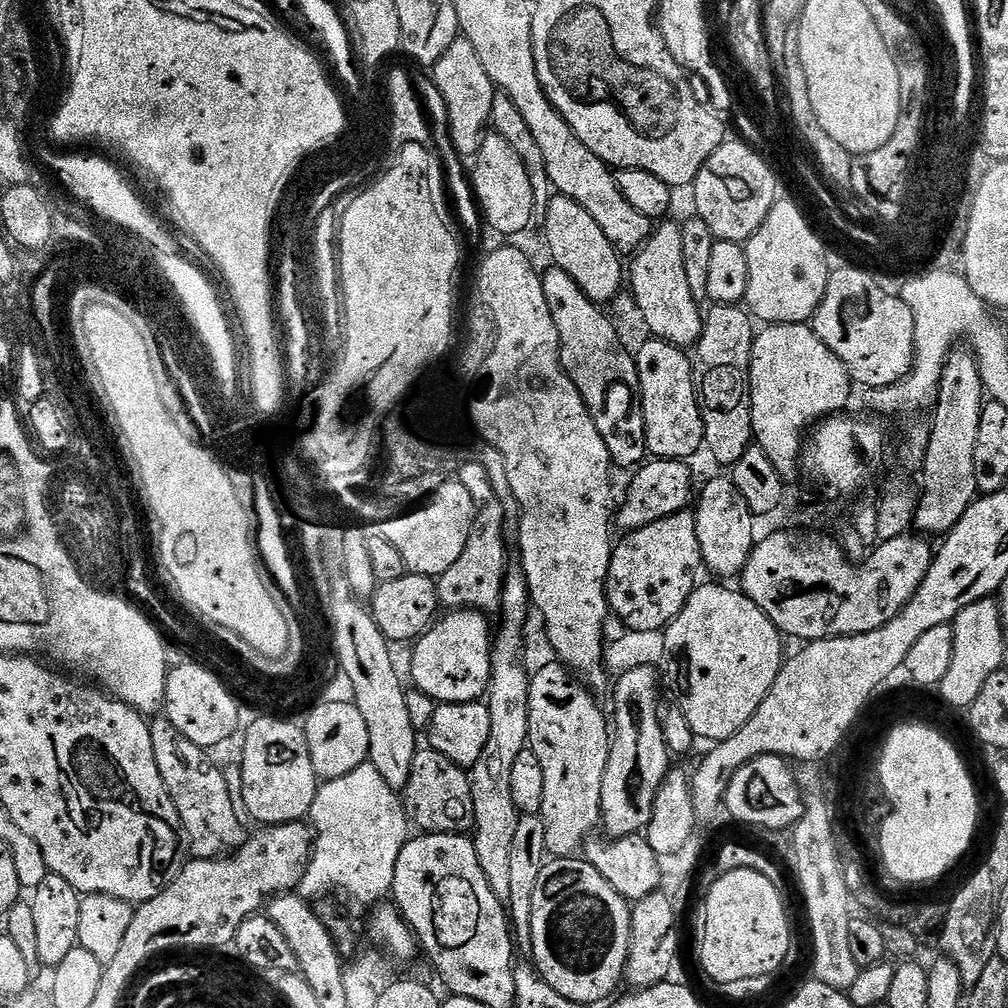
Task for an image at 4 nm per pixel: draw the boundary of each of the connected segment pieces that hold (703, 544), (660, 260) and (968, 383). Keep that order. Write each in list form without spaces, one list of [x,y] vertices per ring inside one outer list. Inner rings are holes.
[[[724,475],[714,477],[701,492],[699,489],[695,504],[694,515],[703,567],[707,571],[709,568],[716,575],[713,577],[716,578],[724,578],[720,576],[739,577],[753,548],[758,543],[758,531],[756,532],[758,520],[752,515],[750,506],[746,506],[746,498],[738,494],[738,486],[734,486],[731,478]],[[699,496],[700,501],[698,501]]]
[[[661,223],[653,231],[652,237],[645,242],[644,247],[631,257],[630,288],[632,284],[636,308],[640,311],[645,326],[652,331],[649,333],[657,340],[670,342],[675,348],[688,350],[700,341],[705,313],[694,294],[690,294],[690,278],[686,274],[686,266],[682,266],[680,224],[668,223]]]
[[[968,346],[960,347],[953,347],[944,360],[937,402],[930,412],[929,448],[922,471],[924,485],[920,488],[920,501],[916,504],[915,528],[917,533],[929,537],[940,538],[947,534],[978,496],[974,474],[974,442],[978,438],[978,422],[982,422],[986,393],[975,353]]]

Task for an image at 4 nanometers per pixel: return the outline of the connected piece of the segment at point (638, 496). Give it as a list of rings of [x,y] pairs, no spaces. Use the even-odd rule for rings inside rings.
[[[649,459],[647,462],[639,465],[631,473],[632,481],[628,484],[628,489],[624,492],[624,501],[619,501],[618,507],[614,512],[614,524],[621,533],[627,534],[634,530],[642,530],[646,526],[650,526],[654,522],[658,522],[662,518],[670,518],[674,514],[685,511],[689,507],[690,501],[694,496],[694,488],[692,492],[692,472],[688,469],[689,465],[683,460],[657,460]]]

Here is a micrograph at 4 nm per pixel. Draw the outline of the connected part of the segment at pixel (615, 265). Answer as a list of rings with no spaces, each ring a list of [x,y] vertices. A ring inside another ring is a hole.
[[[556,194],[547,201],[546,207],[542,233],[554,254],[555,267],[566,270],[566,274],[570,274],[570,278],[582,286],[582,294],[586,294],[594,303],[608,306],[619,294],[620,287],[626,284],[626,268],[620,265],[620,253],[610,246],[598,222],[594,222],[594,218],[590,218],[590,214],[586,214],[578,202]]]

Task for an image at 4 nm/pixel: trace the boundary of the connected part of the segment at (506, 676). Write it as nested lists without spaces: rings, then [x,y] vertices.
[[[509,567],[504,575],[504,589],[500,599],[500,633],[497,631],[492,646],[492,681],[488,683],[486,703],[490,710],[490,738],[482,758],[470,770],[472,797],[474,798],[474,843],[478,854],[478,866],[490,882],[490,890],[502,902],[510,898],[510,850],[514,832],[522,815],[514,806],[514,794],[510,794],[510,773],[514,771],[514,761],[522,750],[528,747],[528,727],[530,726],[530,672],[525,667],[526,637],[524,623],[530,613],[528,583],[524,569]]]

